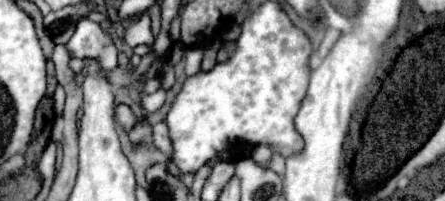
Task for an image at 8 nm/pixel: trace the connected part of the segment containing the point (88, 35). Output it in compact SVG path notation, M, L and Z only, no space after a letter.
M80 19L72 39L68 41L68 49L78 57L96 57L106 71L116 69L116 47L108 33L100 29L98 23L90 19Z

